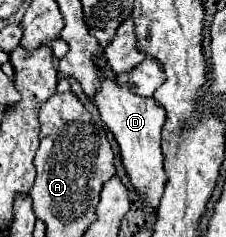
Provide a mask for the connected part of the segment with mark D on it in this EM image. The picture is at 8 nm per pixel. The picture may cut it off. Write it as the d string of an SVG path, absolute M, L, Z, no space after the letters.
M102 59L102 83L98 83L98 91L94 95L96 107L100 111L100 119L106 123L106 127L112 131L120 153L122 163L126 167L126 173L144 199L146 211L154 211L160 203L164 185L166 185L166 173L164 173L164 155L160 149L162 143L162 127L166 113L162 107L156 107L152 97L140 97L130 91L130 87L120 85L116 81L114 71L110 71L106 59Z

